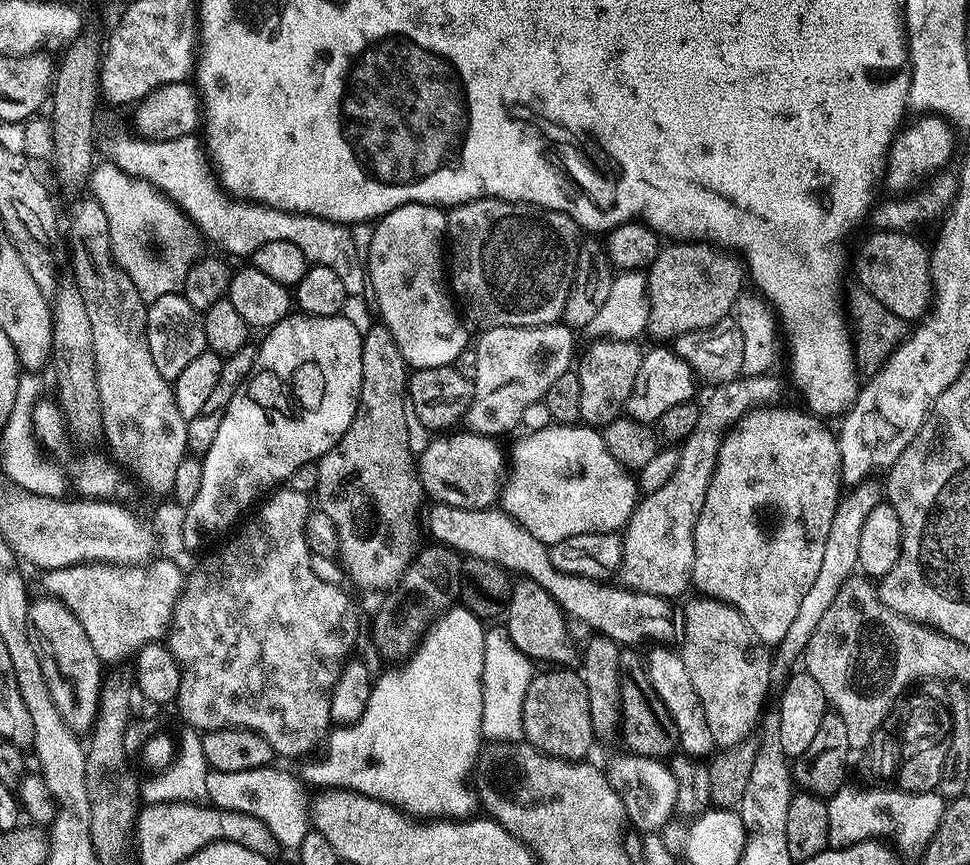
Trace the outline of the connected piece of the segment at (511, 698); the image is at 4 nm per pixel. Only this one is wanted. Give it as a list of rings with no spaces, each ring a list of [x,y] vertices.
[[[492,626],[484,634],[484,661],[482,662],[482,722],[480,735],[485,741],[521,742],[524,740],[522,726],[522,702],[526,702],[526,690],[534,675],[534,662],[514,646],[507,627]]]

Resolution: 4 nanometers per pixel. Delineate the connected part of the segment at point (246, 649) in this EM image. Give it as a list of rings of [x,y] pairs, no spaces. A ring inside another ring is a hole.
[[[284,486],[273,491],[255,509],[255,512],[257,511],[256,517],[229,544],[224,544],[217,552],[210,553],[193,572],[189,571],[184,582],[184,593],[180,596],[180,603],[176,606],[176,615],[172,617],[173,626],[166,638],[169,650],[180,663],[180,673],[182,674],[182,686],[180,687],[180,693],[176,696],[175,703],[180,704],[180,712],[189,720],[188,724],[197,730],[248,728],[251,732],[256,732],[262,738],[266,738],[266,742],[270,742],[272,751],[277,757],[304,755],[304,757],[307,757],[309,755],[307,752],[311,748],[317,747],[316,749],[319,749],[321,747],[322,741],[327,737],[332,724],[330,718],[332,687],[338,678],[340,669],[346,662],[349,655],[347,652],[352,648],[352,635],[356,632],[356,624],[352,621],[351,614],[348,613],[352,604],[348,601],[347,594],[338,585],[323,580],[316,573],[315,566],[312,565],[314,557],[312,551],[308,549],[306,534],[304,533],[310,515],[308,500],[310,504],[309,493],[299,492],[291,486]]]

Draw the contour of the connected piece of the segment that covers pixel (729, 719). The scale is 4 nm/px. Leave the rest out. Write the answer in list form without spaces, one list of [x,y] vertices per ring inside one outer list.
[[[703,594],[693,595],[693,600],[685,599],[682,608],[682,639],[678,651],[694,682],[694,691],[698,693],[698,702],[702,702],[702,711],[706,714],[706,723],[710,725],[713,745],[717,749],[729,748],[738,742],[749,739],[764,708],[764,699],[768,696],[768,687],[774,684],[774,656],[771,656],[769,645],[762,643],[750,630],[746,618],[738,614],[734,606],[721,600],[714,600]]]

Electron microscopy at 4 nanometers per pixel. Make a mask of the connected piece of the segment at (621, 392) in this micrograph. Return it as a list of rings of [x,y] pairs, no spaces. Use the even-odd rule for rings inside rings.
[[[596,338],[578,360],[575,373],[582,382],[581,421],[597,430],[614,422],[625,411],[630,390],[634,390],[634,378],[638,378],[638,366],[642,366],[644,352],[639,343],[630,340],[610,340]],[[580,364],[580,368],[579,368]]]

